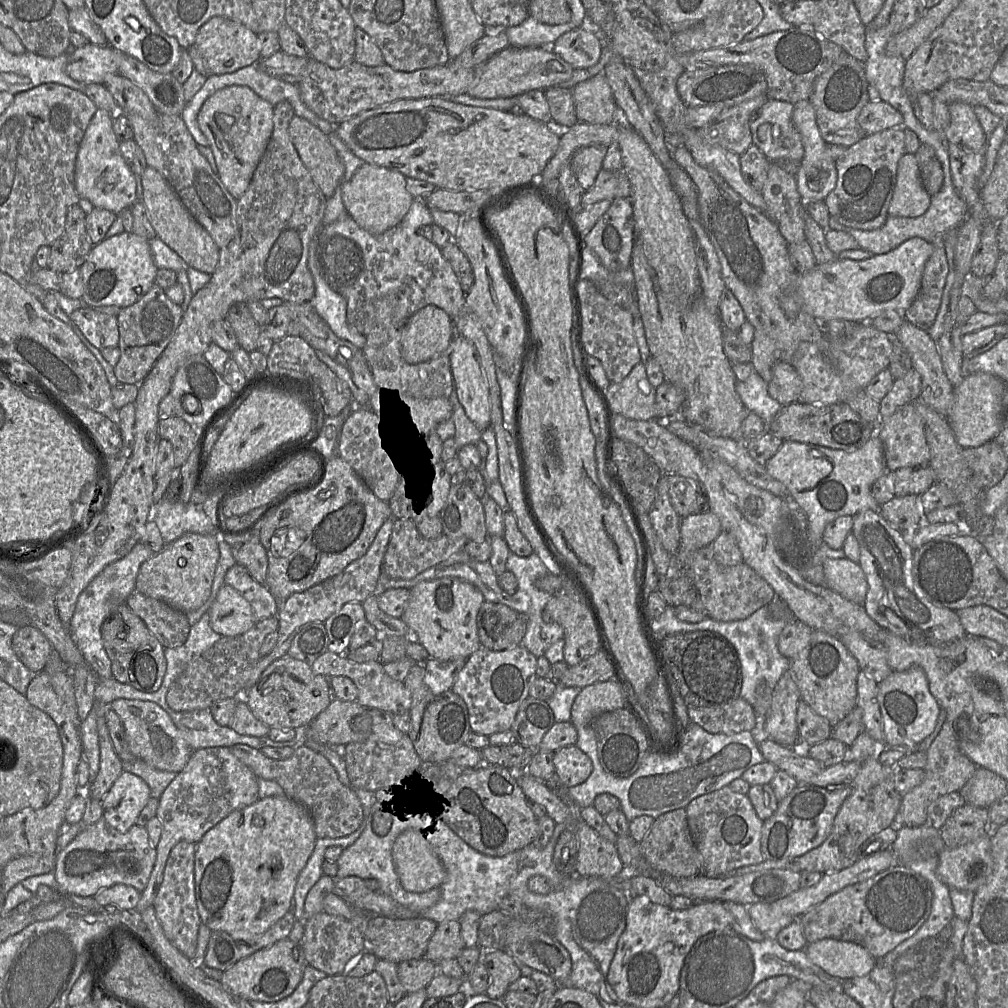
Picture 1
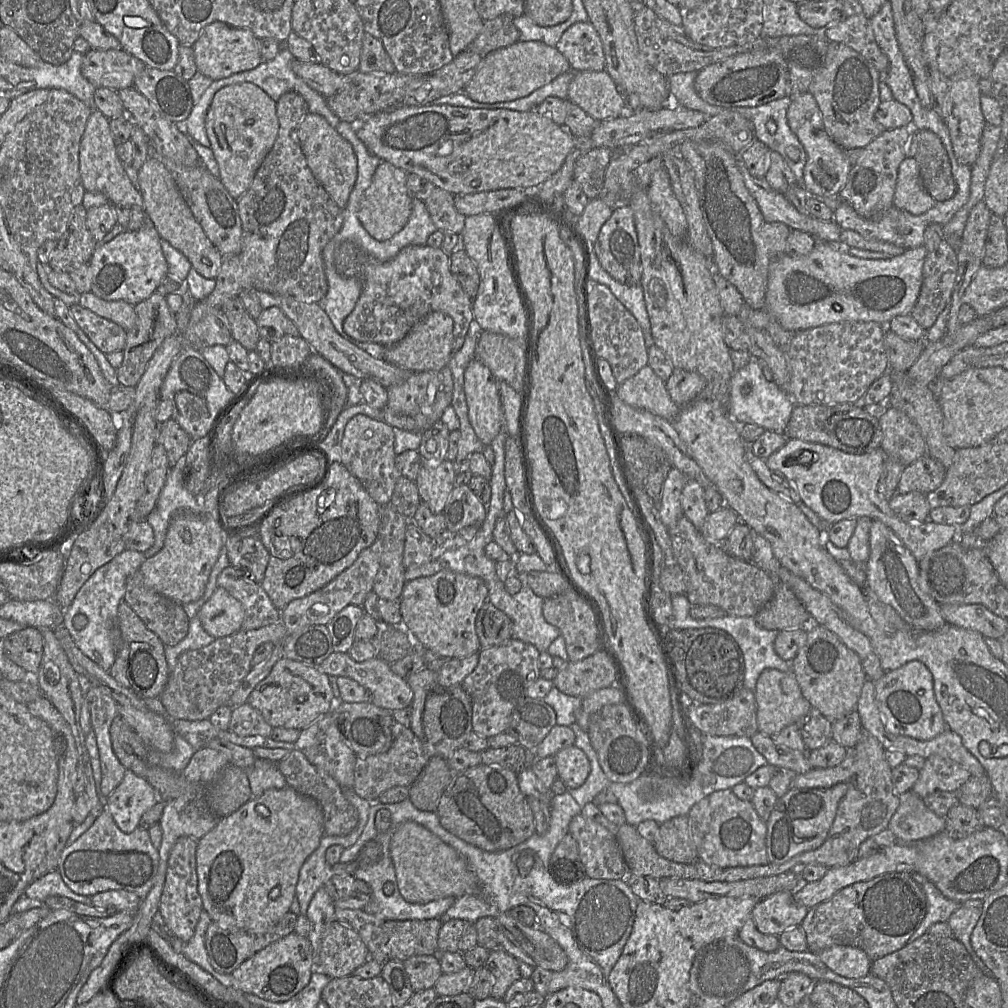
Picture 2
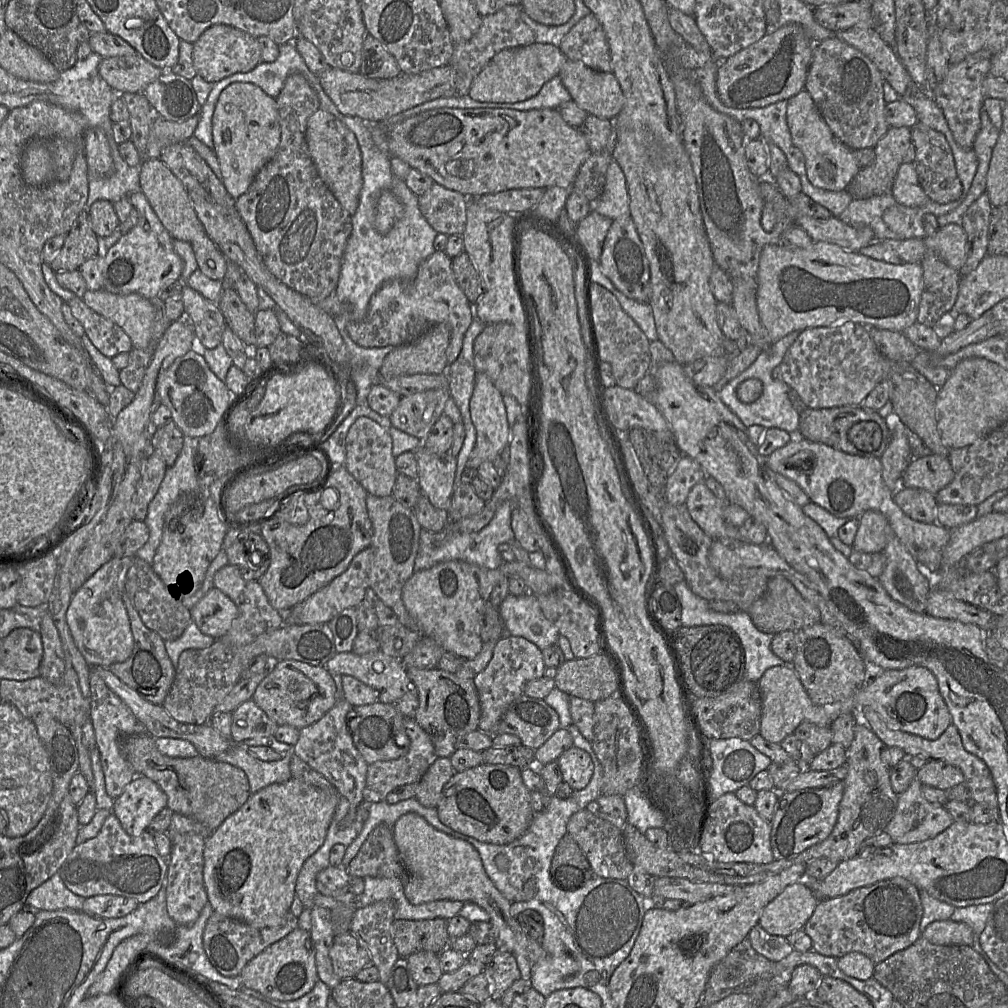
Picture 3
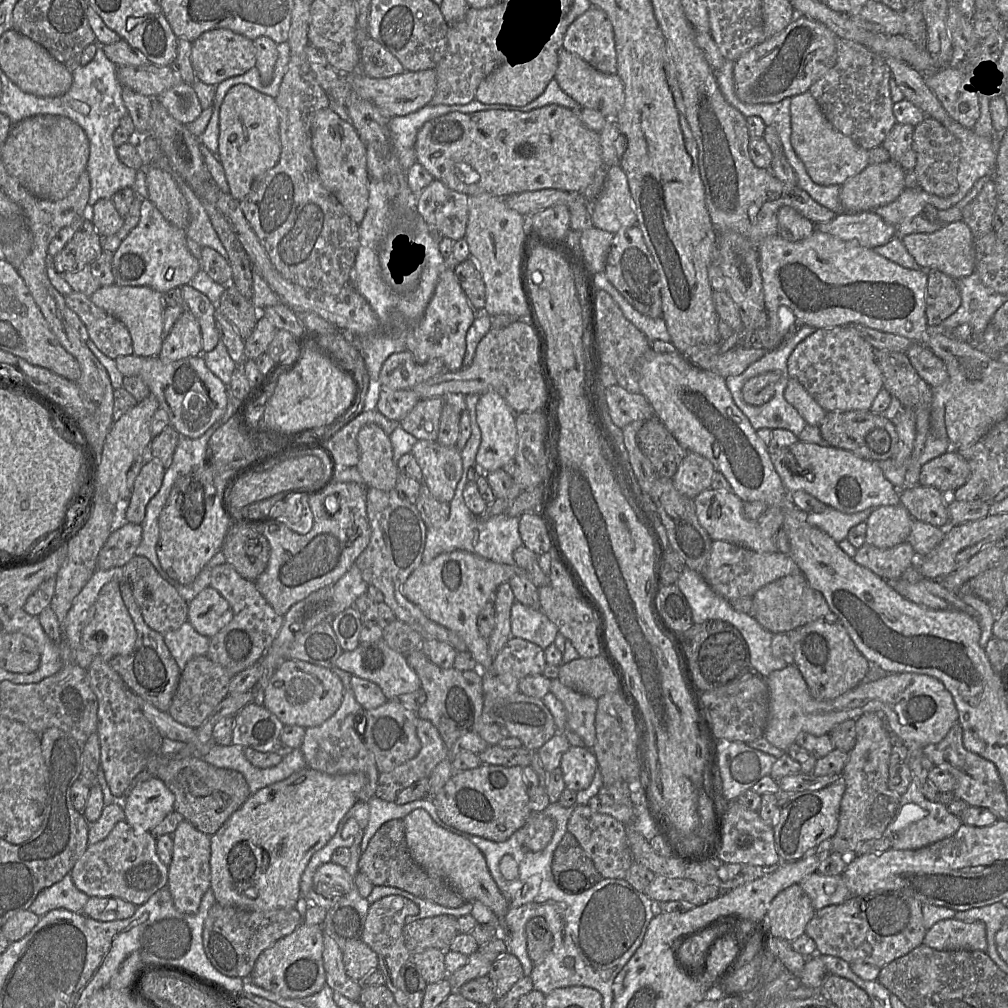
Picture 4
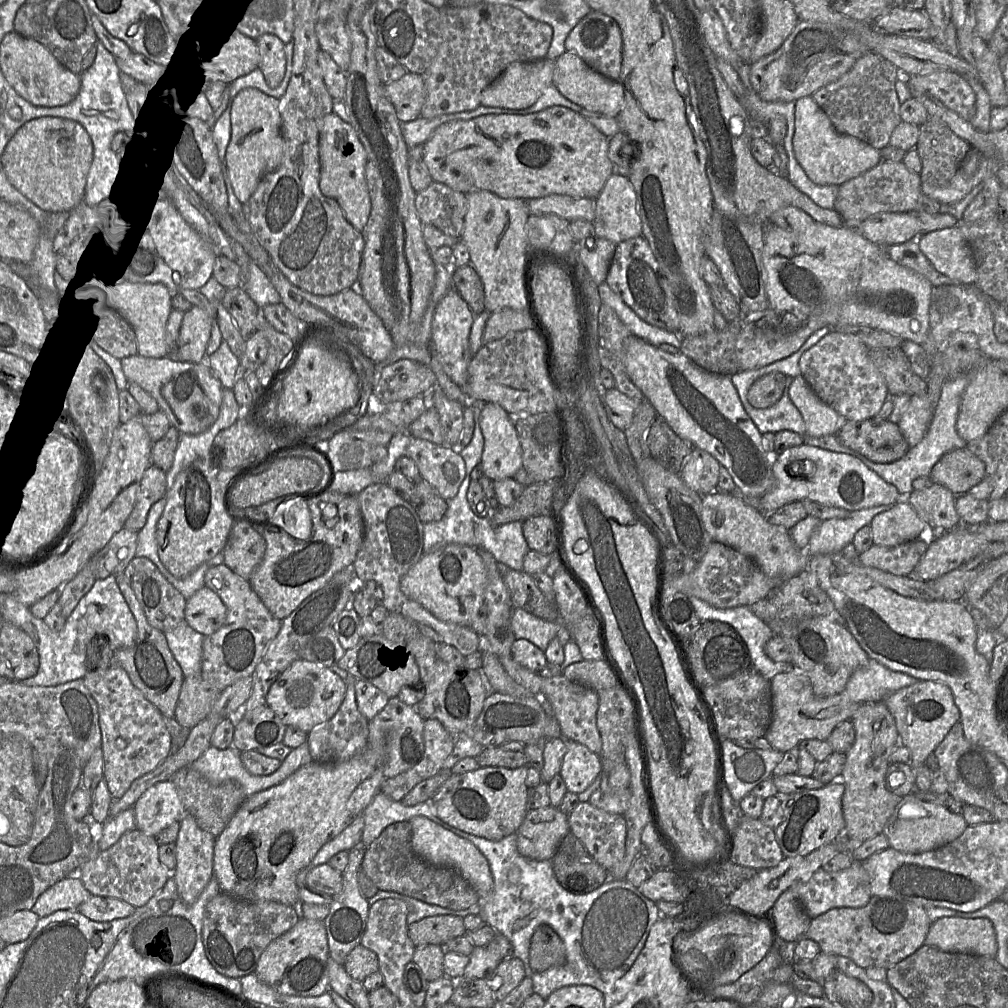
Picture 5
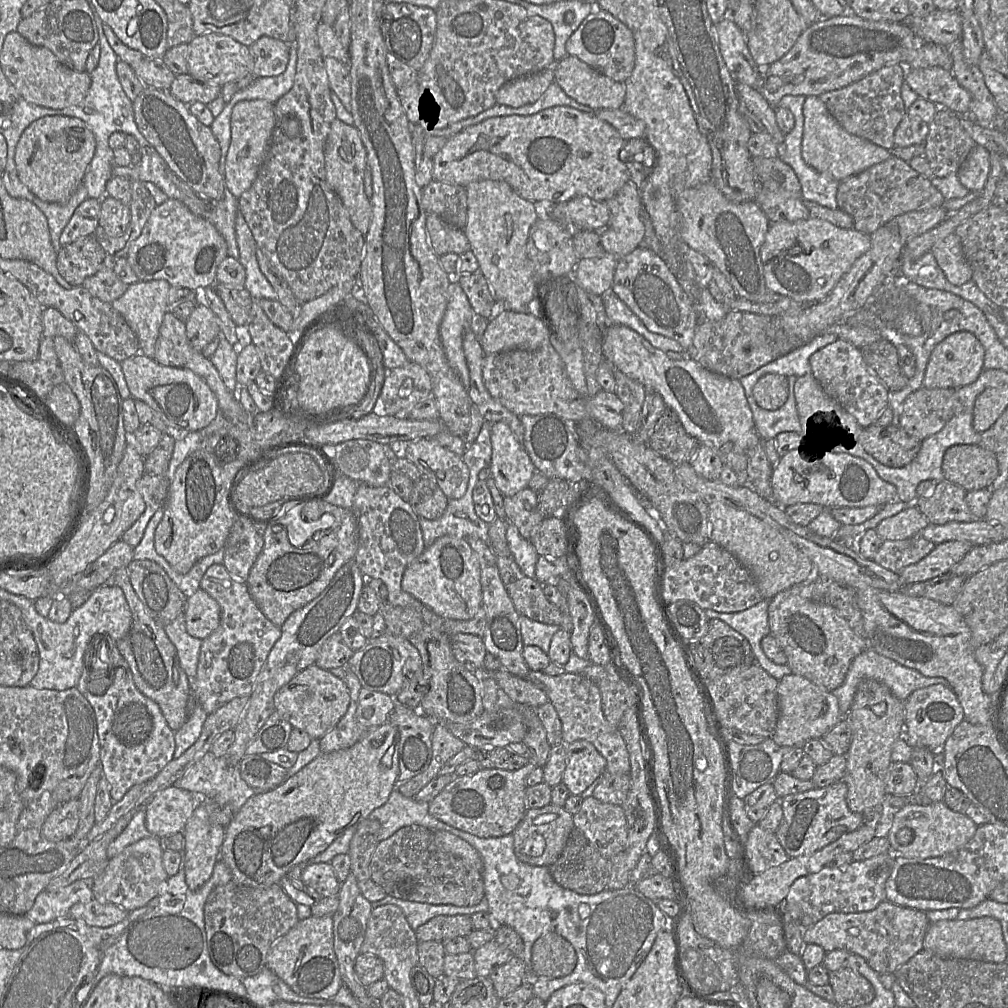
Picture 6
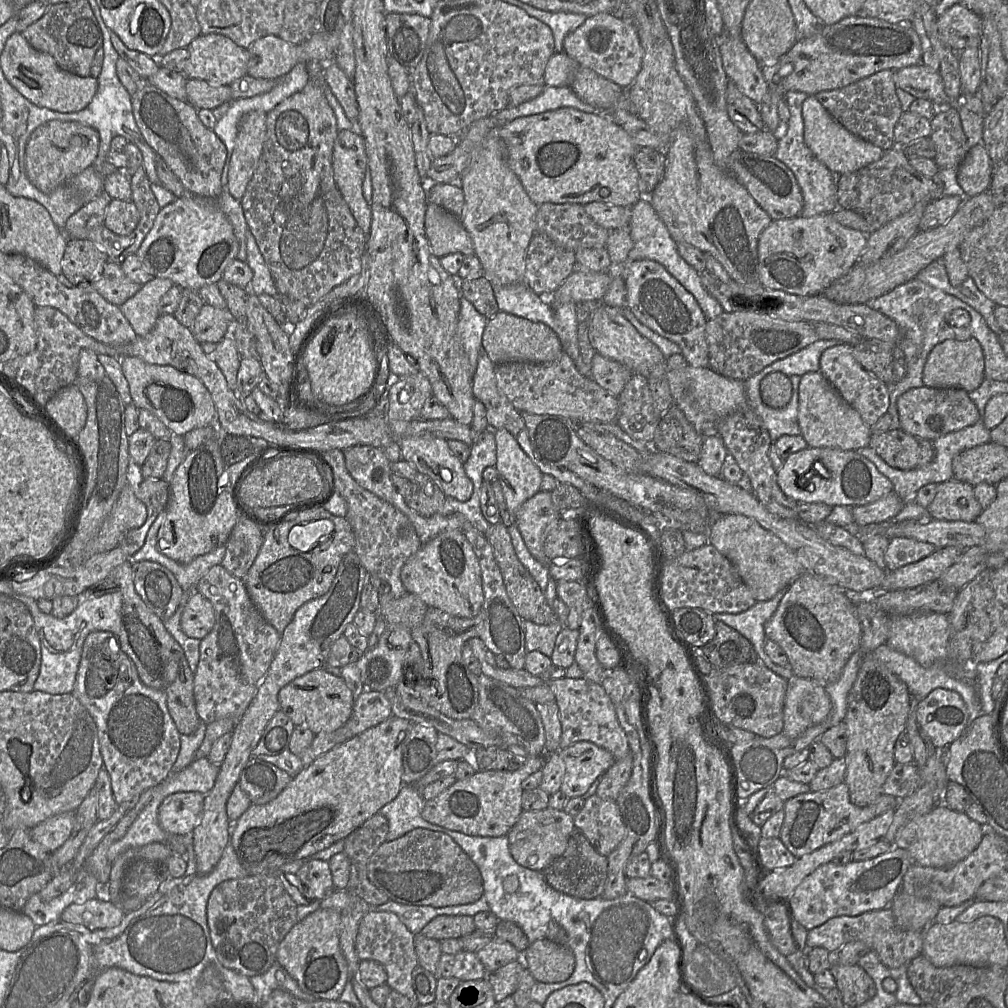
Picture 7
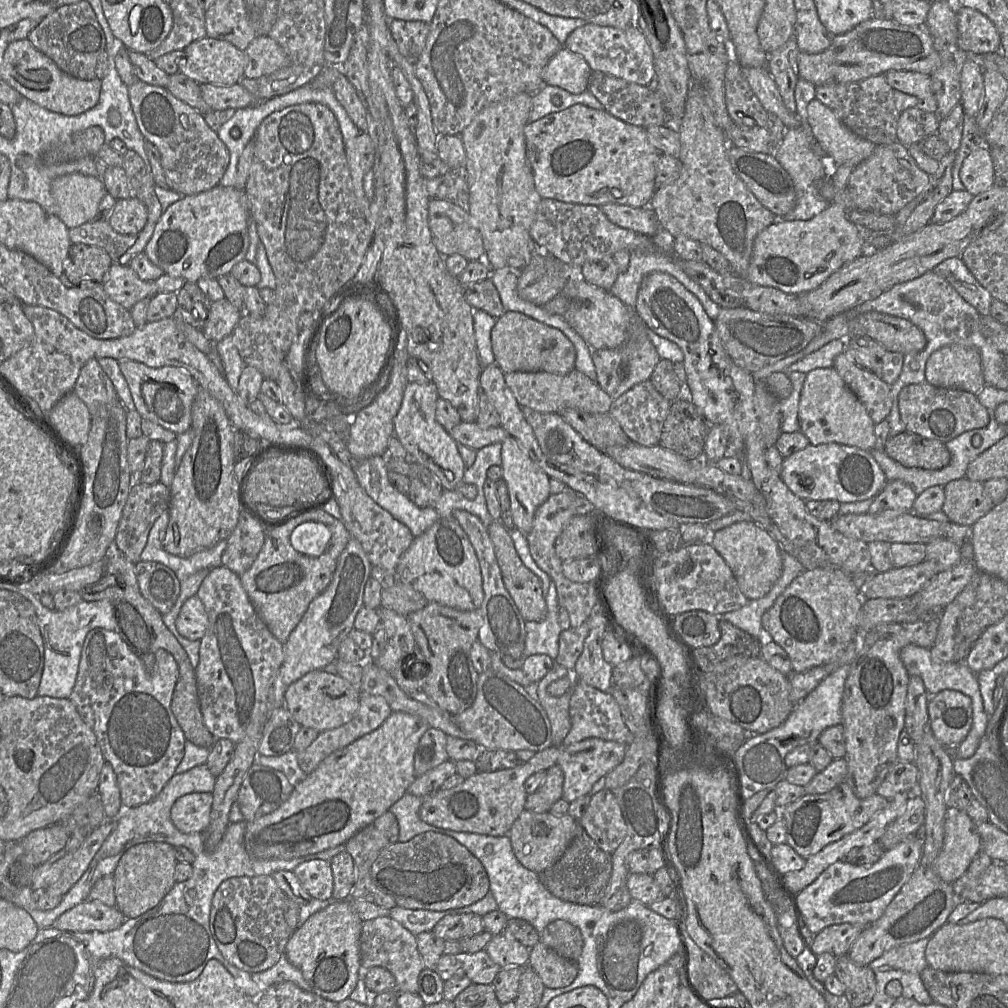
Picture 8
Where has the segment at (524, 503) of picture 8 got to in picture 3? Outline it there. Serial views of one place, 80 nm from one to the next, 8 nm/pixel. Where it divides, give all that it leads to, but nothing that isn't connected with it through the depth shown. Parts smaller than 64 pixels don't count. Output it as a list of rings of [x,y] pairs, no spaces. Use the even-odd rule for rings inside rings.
[[[476,372],[473,393],[469,403],[470,417],[476,431],[475,448],[470,454],[466,468],[478,468],[484,461],[492,461],[507,447],[511,429],[507,421],[506,408],[501,392],[495,387],[491,379]]]

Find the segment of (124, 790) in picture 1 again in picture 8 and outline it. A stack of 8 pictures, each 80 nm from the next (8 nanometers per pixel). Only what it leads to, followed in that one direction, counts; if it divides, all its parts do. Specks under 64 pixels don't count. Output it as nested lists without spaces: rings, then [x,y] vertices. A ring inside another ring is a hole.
[[[191,793],[181,796],[171,808],[171,820],[183,833],[203,833],[210,823],[212,802],[212,793]]]

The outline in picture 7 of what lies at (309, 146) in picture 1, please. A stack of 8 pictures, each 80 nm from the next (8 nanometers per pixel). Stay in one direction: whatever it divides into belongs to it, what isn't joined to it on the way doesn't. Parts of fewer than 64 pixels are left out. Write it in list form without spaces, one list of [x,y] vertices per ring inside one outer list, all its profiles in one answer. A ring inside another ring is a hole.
[[[340,130],[333,148],[333,176],[357,224],[369,234],[372,221],[371,205],[363,195],[363,180],[368,156],[363,136],[357,130]]]

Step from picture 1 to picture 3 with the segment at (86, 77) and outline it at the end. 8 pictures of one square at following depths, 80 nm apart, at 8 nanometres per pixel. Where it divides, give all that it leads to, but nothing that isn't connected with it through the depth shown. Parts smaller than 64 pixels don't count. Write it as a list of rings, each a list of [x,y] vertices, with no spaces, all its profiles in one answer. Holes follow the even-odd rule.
[[[139,54],[103,58],[99,65],[100,76],[118,94],[142,93],[162,73]]]

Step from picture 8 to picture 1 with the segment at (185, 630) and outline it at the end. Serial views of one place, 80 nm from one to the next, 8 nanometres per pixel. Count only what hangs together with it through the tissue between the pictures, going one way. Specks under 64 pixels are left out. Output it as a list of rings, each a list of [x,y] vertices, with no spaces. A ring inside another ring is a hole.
[[[227,584],[220,587],[208,612],[211,628],[221,636],[244,634],[256,623],[249,602]]]

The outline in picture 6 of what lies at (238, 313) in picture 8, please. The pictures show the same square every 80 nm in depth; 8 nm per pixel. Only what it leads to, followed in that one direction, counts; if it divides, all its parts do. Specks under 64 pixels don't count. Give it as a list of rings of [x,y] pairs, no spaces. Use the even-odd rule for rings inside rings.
[[[198,304],[185,322],[190,345],[202,351],[217,336],[221,335],[219,319],[205,305]]]

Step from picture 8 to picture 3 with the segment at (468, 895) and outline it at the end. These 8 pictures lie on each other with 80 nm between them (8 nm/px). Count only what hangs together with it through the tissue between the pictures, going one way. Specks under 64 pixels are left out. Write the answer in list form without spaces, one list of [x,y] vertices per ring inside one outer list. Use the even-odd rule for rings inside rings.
[[[380,824],[369,834],[346,868],[351,877],[399,878],[404,886],[407,872],[398,854],[393,828]]]

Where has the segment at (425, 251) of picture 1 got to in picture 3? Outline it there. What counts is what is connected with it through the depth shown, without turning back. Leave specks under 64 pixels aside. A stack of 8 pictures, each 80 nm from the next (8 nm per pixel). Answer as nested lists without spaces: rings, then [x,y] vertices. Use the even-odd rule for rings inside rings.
[[[435,251],[420,264],[409,284],[388,282],[383,285],[371,297],[364,319],[348,322],[346,332],[356,344],[363,347],[397,347],[411,343],[436,324],[447,323],[451,326],[446,351],[450,365],[458,358],[465,333],[474,319],[473,305],[455,279],[452,258],[444,251]]]

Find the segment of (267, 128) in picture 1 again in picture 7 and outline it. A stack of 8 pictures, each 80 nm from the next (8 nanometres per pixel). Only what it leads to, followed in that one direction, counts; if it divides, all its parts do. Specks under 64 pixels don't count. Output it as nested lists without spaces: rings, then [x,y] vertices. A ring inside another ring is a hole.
[[[262,111],[249,112],[241,118],[235,148],[230,159],[227,189],[240,200],[257,168],[266,137],[266,116]]]

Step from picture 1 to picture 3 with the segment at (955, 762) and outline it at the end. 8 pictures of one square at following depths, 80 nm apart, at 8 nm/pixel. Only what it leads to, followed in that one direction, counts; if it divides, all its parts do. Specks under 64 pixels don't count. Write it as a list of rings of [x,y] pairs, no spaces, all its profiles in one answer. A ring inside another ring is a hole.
[[[927,760],[925,765],[917,770],[916,777],[924,786],[931,786],[944,791],[965,781],[964,775],[958,767],[937,760]]]

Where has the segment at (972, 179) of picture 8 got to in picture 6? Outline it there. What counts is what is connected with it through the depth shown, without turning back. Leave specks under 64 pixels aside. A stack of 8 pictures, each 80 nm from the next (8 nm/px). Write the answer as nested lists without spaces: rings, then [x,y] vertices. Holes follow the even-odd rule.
[[[980,145],[974,146],[957,172],[961,184],[971,192],[981,192],[990,171],[990,153]]]

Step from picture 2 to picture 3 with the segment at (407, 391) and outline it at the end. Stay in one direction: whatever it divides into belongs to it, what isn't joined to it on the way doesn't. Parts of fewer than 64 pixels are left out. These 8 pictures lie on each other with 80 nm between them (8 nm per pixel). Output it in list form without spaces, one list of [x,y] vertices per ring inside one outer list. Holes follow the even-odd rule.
[[[449,388],[401,396],[389,419],[393,427],[420,439],[423,443],[433,425],[444,414],[449,398]]]

